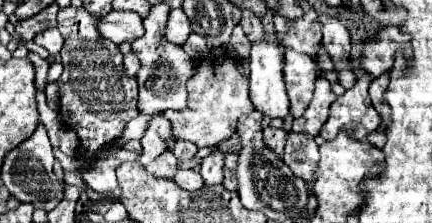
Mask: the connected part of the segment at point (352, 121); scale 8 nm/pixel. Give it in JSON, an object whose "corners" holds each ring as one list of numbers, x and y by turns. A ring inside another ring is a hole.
{"corners":[[361,73,351,89,347,89,341,97,335,99,331,105,331,115,321,129,323,139,335,139,339,129,345,129,355,139,363,139,367,133,375,131,381,125,379,113,371,107,369,99,369,83,373,75]]}

